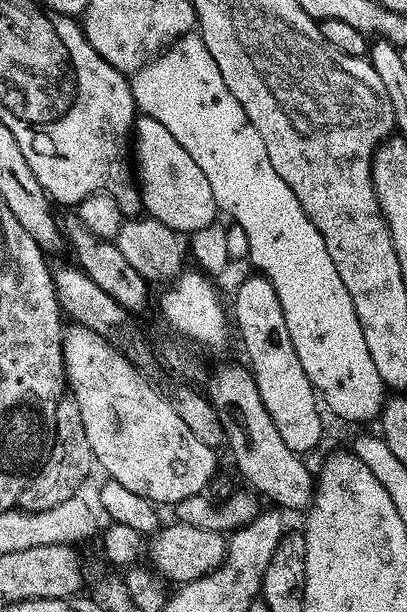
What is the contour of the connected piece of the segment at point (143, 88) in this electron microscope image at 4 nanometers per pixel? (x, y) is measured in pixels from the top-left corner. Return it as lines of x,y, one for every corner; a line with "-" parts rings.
191,32
185,36
181,36
176,43
172,44
167,51
156,57
147,67
138,72
132,80
132,96
135,98
137,107
145,113
145,115
154,117
158,122
162,123
168,129
174,138
178,140
178,144
192,156
192,160
202,168
204,176
211,185
216,206
219,211
224,211
244,230
246,240
248,242
248,256
252,259
252,264
257,273
266,277
274,286
274,290
278,294
278,302
282,313
282,327
288,333
288,343
292,351
298,354
298,362
302,362
302,370
306,370
306,378
312,383
312,387
316,389
319,399
322,401
323,407
333,412
336,416
341,416
344,420
372,420
375,421
380,415
380,409
383,408
386,399
386,389
382,378
378,374
378,370
374,366
374,358
370,358
370,350
366,346
366,338
362,334
362,326
356,317
356,311
352,305
350,294
346,290
346,286
339,277
338,270
330,258
330,254
326,250
325,240
320,236
320,232
316,227
308,221
308,215
302,210
302,206
298,202
298,198
294,198
294,194
290,190
290,186
286,186
286,182
282,182
282,178
278,177
277,171
270,163
269,154
266,152
265,142
262,136
258,134
249,118
246,117
245,111
242,110
241,104
230,92
226,82
222,81
222,76
218,73
217,63
211,57
205,43
202,42
197,33

